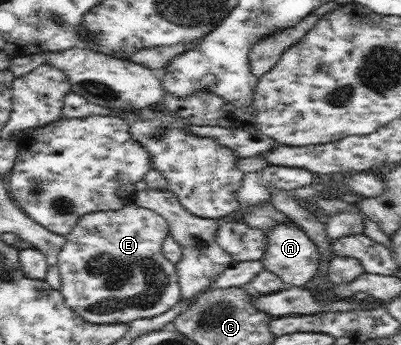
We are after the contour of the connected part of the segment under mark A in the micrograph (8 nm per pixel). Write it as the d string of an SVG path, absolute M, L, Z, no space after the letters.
M280 223L267 232L267 249L261 258L263 268L279 276L284 287L302 287L306 282L310 282L321 260L319 248L296 223Z

